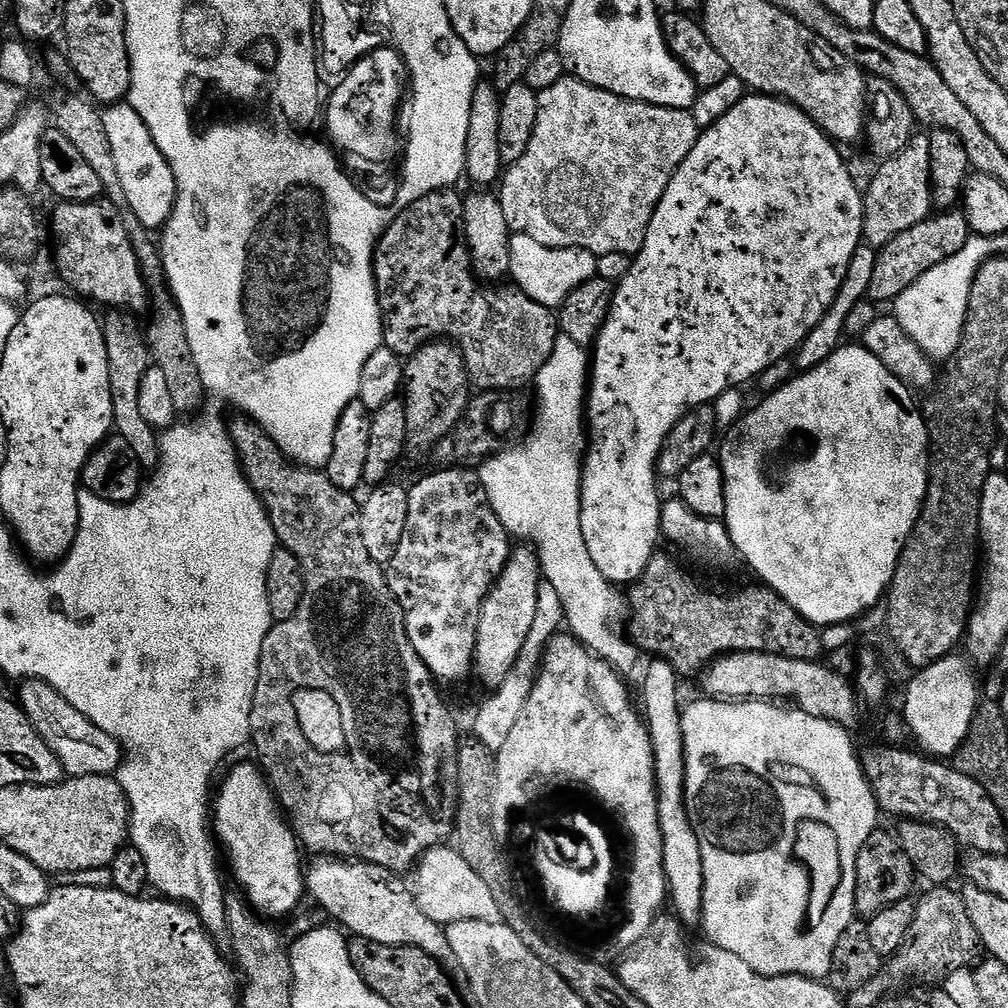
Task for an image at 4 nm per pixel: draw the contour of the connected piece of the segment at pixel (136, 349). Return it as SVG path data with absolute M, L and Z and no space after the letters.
M120 310L108 312L107 318L103 319L104 341L107 346L107 362L110 366L110 392L113 429L117 435L126 439L133 447L143 469L155 469L160 460L160 445L158 434L146 418L139 413L139 387L146 370L152 366L151 356L148 353L143 335L136 334L135 317Z

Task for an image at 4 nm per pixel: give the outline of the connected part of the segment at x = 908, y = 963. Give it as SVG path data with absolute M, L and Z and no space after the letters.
M932 886L927 890L929 892L921 900L915 901L916 913L908 940L887 961L888 976L896 984L907 980L943 981L952 971L969 967L982 952L980 935L966 914L963 895L959 891L951 892L953 889L948 886Z

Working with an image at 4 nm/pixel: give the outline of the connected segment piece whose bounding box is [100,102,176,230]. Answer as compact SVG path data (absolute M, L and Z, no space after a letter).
M109 104L101 111L100 117L110 141L110 151L114 154L122 194L126 194L127 211L132 212L144 228L163 229L176 205L176 179L174 170L170 170L170 162L162 150L158 150L146 122L142 122L138 110L134 110L131 104Z

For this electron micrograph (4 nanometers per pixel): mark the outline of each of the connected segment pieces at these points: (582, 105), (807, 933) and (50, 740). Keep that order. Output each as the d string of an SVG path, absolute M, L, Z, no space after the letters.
M565 78L554 82L554 86L550 86L538 95L538 126L534 126L534 138L530 138L530 146L526 146L526 154L522 154L522 158L518 158L518 162L507 165L506 171L499 181L498 195L502 202L502 214L506 214L506 222L512 228L513 233L526 234L530 238L534 238L534 242L542 242L542 246L584 248L597 257L602 254L626 254L630 258L635 257L636 253L642 250L642 242L646 238L650 218L654 218L654 210L658 206L666 186L670 186L670 178L674 178L674 174L678 170L678 166L682 166L686 154L690 154L690 150L694 150L701 131L702 129L694 122L691 111L674 110L653 104L643 104L637 100L627 100L575 78Z
M699 698L693 702L689 708L683 709L681 718L682 734L684 735L685 750L685 806L688 808L689 820L692 823L693 830L697 834L698 842L701 846L702 870L704 871L704 904L702 928L708 931L707 939L711 943L716 944L722 950L730 950L730 954L738 954L738 958L742 958L742 962L746 962L746 966L750 966L758 974L763 976L807 976L809 978L824 978L828 971L834 968L832 955L838 946L838 938L842 938L842 934L848 925L853 923L856 916L856 863L858 862L858 850L862 850L862 842L865 836L870 832L877 831L876 816L878 817L878 809L876 799L868 786L868 779L864 777L864 769L860 767L860 760L857 749L852 749L852 740L849 729L835 724L829 720L822 718L814 718L810 714L793 710L787 712L784 708L775 708L777 705L772 702L761 702L759 700L749 700L747 702L721 702L718 700L709 700L707 698Z
M26 680L19 685L20 696L18 703L20 709L30 718L34 730L42 734L46 746L54 750L54 754L62 762L65 773L73 776L112 776L122 763L122 745L112 737L111 732L98 730L86 714L78 714L54 686L41 680Z

